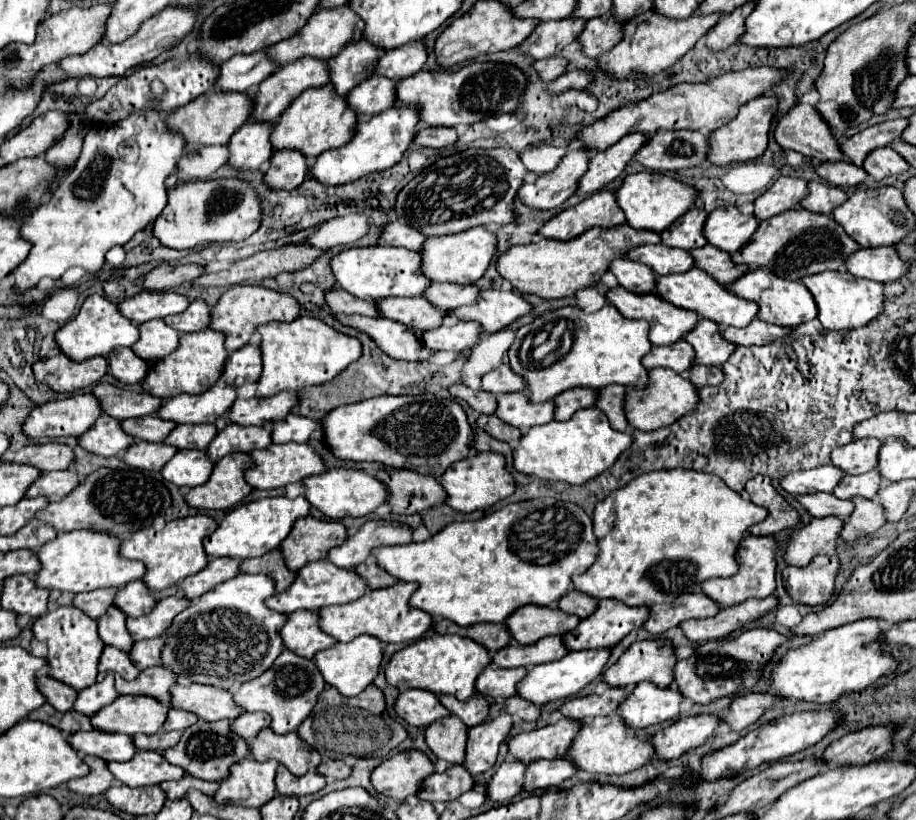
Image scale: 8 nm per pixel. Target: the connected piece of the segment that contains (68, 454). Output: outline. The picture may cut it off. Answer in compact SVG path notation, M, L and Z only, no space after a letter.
M46 443L46 445L28 445L18 453L4 453L4 461L30 463L42 471L70 469L74 465L74 451L64 443Z

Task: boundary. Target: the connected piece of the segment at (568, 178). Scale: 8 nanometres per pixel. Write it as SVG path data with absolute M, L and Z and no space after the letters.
M586 147L570 149L554 171L540 175L534 183L524 183L518 191L520 199L536 209L560 207L576 193L580 177L588 171L590 155L592 151Z

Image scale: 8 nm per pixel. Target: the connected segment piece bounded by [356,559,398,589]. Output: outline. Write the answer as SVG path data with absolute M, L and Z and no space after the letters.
M368 559L366 563L358 565L356 573L366 579L370 589L382 589L382 587L390 587L390 585L398 583L398 579L392 577L390 573L386 573L386 569L382 569L380 565L376 565L374 559Z

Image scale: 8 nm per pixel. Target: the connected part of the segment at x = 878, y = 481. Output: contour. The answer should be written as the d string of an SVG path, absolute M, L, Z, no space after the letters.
M878 469L862 473L862 475L844 475L838 483L838 489L834 489L834 495L838 499L852 499L856 495L862 495L866 499L874 499L878 495L882 485L882 475Z

